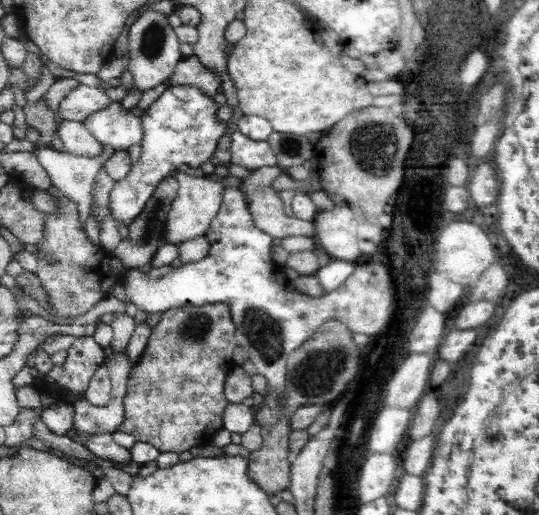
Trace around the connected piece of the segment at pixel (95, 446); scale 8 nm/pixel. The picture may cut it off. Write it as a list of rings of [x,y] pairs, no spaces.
[[[72,427],[66,434],[74,442],[86,446],[92,454],[100,459],[111,461],[113,464],[130,463],[132,461],[130,450],[118,445],[114,441],[112,433],[96,433],[96,435],[86,435],[86,437],[83,437],[83,435],[78,435],[74,432],[74,427]]]

